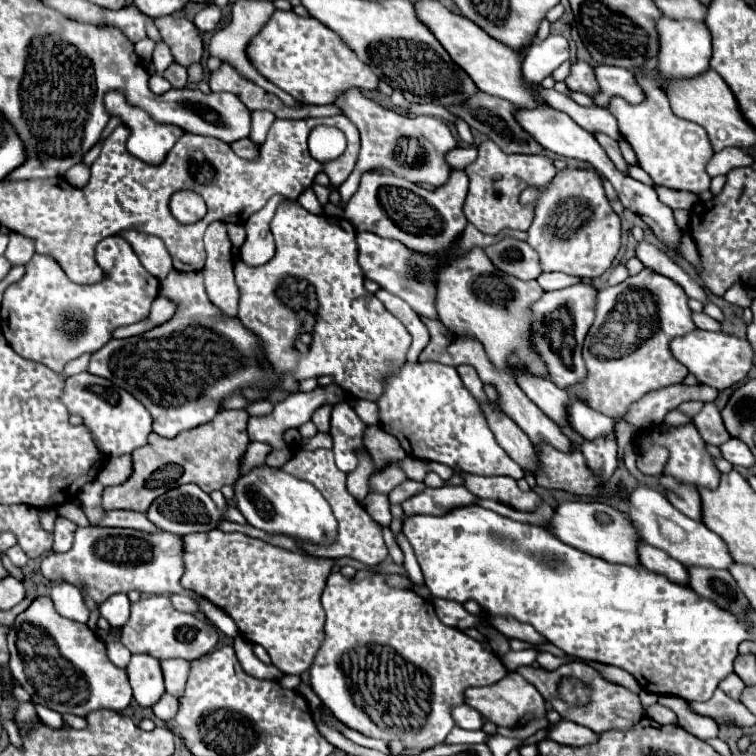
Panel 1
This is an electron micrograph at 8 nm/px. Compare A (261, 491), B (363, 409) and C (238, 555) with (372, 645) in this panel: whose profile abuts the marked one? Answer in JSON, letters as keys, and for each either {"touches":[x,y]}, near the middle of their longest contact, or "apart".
{"A":"apart","B":"apart","C":{"touches":[324,621]}}

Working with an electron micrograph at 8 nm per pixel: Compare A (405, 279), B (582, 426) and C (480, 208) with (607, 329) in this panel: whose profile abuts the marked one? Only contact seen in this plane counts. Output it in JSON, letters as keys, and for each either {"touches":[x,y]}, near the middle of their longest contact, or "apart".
{"A":"apart","B":{"touches":[592,408]},"C":"apart"}

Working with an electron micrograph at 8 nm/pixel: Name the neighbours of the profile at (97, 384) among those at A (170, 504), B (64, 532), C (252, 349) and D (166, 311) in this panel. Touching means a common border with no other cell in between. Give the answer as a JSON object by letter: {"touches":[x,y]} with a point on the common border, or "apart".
{"A":"apart","B":"apart","C":{"touches":[128,392]},"D":"apart"}

